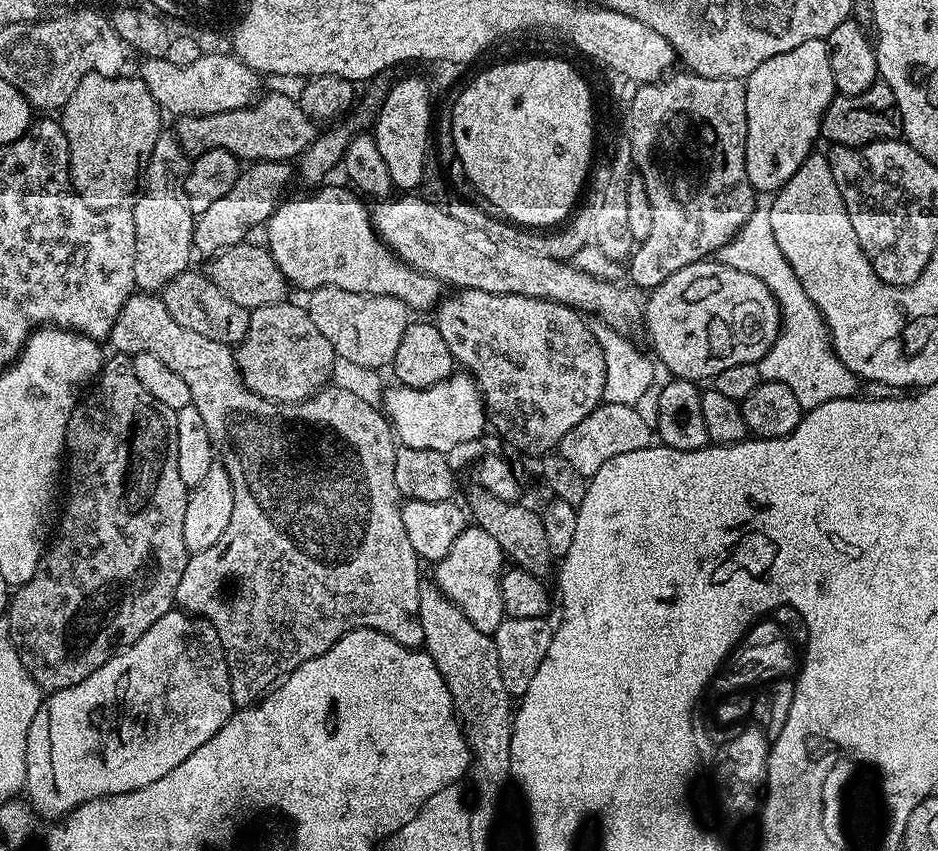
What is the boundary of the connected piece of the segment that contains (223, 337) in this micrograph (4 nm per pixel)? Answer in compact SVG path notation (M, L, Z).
M195 270L180 272L163 288L160 297L170 316L188 330L206 334L206 338L214 338L214 342L222 342L229 346L239 345L240 341L246 338L250 312L231 301L207 275L200 273L199 276Z

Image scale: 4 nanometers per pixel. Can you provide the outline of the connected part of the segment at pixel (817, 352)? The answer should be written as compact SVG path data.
M757 193L755 209L747 223L740 228L739 234L731 242L716 253L720 263L732 269L742 270L743 273L754 274L756 278L766 282L780 304L780 334L774 346L758 363L760 377L763 381L782 382L788 386L805 411L816 409L825 401L851 399L859 393L859 377L837 358L828 323L806 294L806 290L794 274L793 267L779 249L768 216L771 209L771 195Z

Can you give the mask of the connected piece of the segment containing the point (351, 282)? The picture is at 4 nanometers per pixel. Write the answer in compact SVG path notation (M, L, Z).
M328 187L313 191L316 192L313 196L304 196L301 200L290 201L289 204L281 203L266 222L267 250L288 279L289 285L296 287L297 284L300 288L308 288L307 290L329 287L367 296L389 296L401 300L409 310L416 311L417 308L420 314L424 314L427 308L435 309L442 299L440 280L425 272L419 272L409 264L403 264L396 257L376 232L369 205L364 205L365 201L351 187Z

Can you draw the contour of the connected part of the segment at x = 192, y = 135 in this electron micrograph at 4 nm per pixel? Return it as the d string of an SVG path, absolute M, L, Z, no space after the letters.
M268 92L265 97L265 100L257 99L251 106L238 110L209 116L181 116L175 121L174 135L185 153L193 157L200 156L206 150L221 148L234 154L241 162L291 161L315 142L318 135L317 121L311 120L293 97L277 92Z

